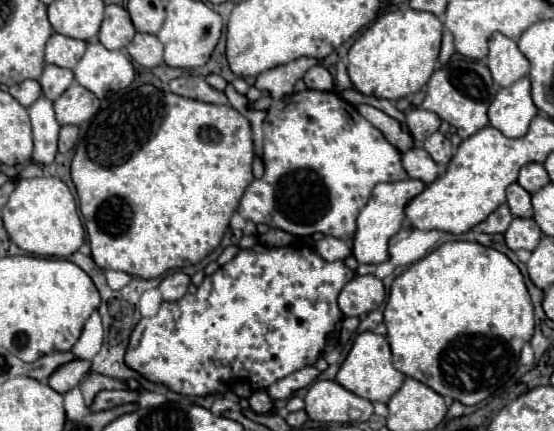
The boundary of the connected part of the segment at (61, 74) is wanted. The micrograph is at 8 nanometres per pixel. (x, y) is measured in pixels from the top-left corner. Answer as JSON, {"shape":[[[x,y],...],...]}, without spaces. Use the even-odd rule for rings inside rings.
{"shape":[[[46,64],[38,82],[42,86],[44,96],[48,96],[50,100],[56,100],[74,82],[74,74],[68,68]]]}

